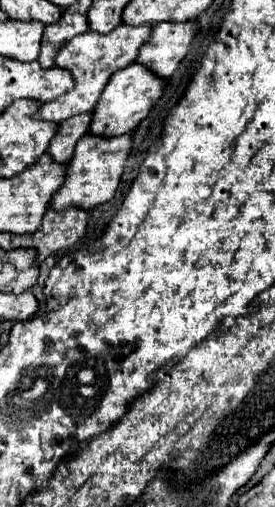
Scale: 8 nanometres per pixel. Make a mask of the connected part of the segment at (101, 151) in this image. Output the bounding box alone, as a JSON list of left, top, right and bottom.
[51,134,133,210]

